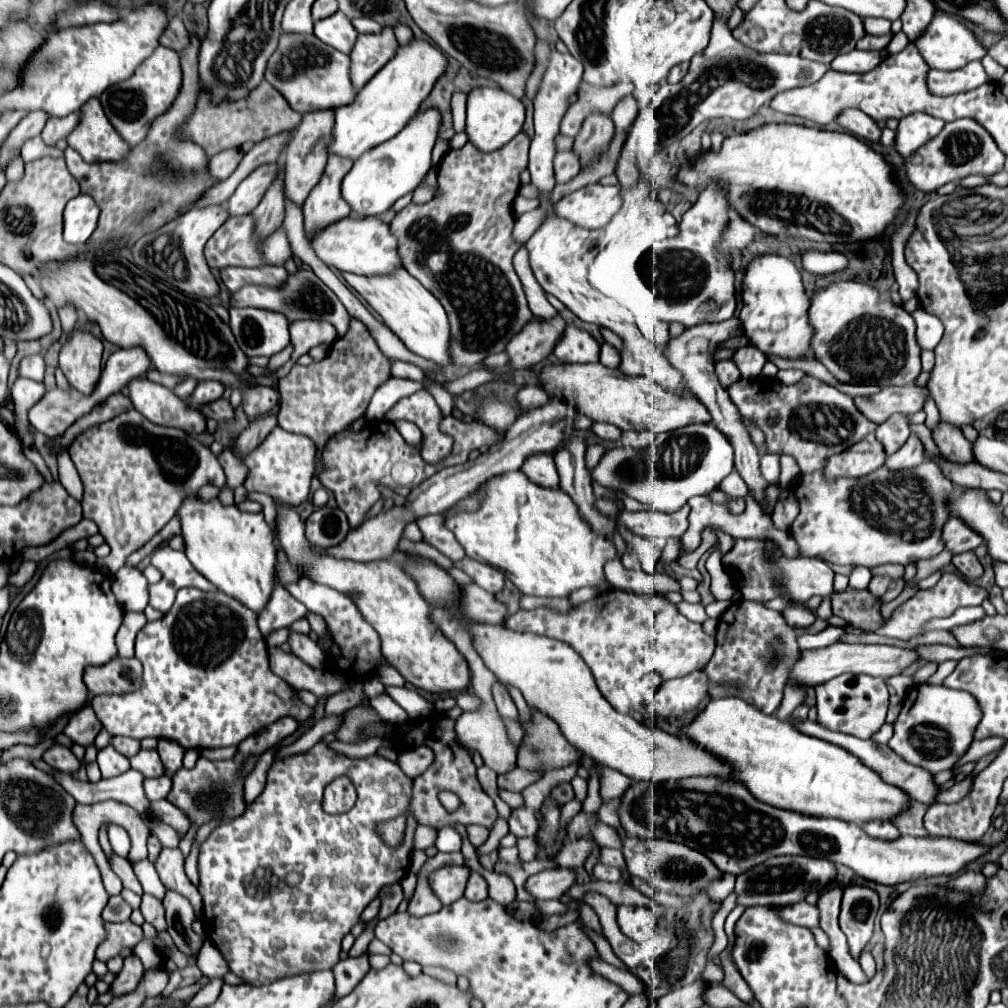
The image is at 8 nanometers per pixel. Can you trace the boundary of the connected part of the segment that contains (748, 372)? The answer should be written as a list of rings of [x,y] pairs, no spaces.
[[[739,347],[733,355],[733,361],[737,361],[743,377],[757,377],[757,375],[761,375],[763,363],[767,359],[757,347]]]

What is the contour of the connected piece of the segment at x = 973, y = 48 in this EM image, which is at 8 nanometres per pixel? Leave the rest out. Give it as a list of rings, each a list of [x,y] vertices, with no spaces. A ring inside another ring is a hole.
[[[939,13],[935,15],[933,23],[927,27],[925,35],[921,35],[921,39],[915,41],[917,49],[921,51],[923,59],[927,61],[927,65],[931,69],[941,69],[941,71],[955,71],[965,67],[971,61],[983,59],[987,55],[987,49],[983,47],[983,43],[975,37],[975,33],[971,29],[967,29],[967,25],[963,21],[959,21],[953,15],[947,13]]]

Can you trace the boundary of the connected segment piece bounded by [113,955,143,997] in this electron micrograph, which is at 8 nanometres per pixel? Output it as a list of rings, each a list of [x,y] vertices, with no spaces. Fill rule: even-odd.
[[[129,955],[129,957],[125,959],[125,963],[123,963],[123,969],[121,969],[119,977],[117,977],[115,983],[113,983],[113,993],[115,993],[115,997],[117,997],[117,995],[123,995],[123,993],[129,993],[131,987],[139,983],[141,975],[143,975],[143,965],[141,965],[139,957]]]

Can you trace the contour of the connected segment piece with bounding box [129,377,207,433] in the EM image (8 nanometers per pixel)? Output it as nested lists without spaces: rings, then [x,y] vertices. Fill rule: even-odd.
[[[147,377],[133,379],[129,383],[131,401],[135,409],[145,415],[151,423],[175,427],[187,433],[203,433],[207,419],[195,409],[191,409],[183,399],[179,399],[167,387],[149,381]]]

